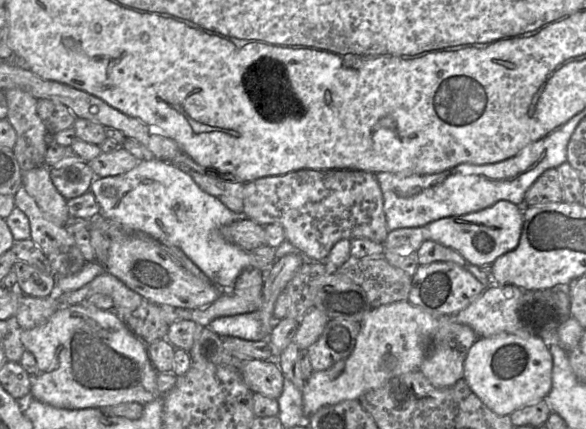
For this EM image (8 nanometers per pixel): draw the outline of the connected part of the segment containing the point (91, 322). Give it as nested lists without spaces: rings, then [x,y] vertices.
[[[75,304],[66,307],[60,307],[45,323],[29,329],[18,331],[20,340],[25,350],[31,352],[37,362],[37,374],[32,377],[31,395],[36,400],[50,406],[62,409],[77,410],[87,408],[109,408],[122,403],[136,402],[145,405],[159,396],[157,387],[158,371],[151,363],[148,353],[147,344],[139,339],[127,325],[112,311],[103,311],[94,307],[86,307],[83,304]]]

